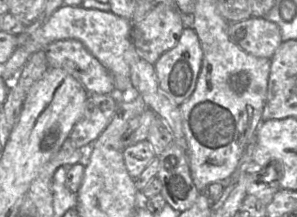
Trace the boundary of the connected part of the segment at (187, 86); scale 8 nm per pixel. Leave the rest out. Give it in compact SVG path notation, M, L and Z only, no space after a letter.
M186 26L178 43L154 64L161 89L175 104L181 105L194 92L202 59L199 37L193 26Z

